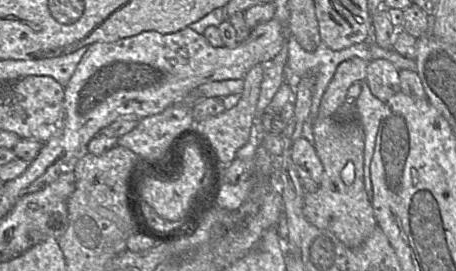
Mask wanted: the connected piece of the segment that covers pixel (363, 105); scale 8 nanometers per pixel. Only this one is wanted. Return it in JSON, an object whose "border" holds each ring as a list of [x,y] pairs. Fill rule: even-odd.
{"border":[[[362,82],[362,90],[355,100],[359,119],[364,133],[363,180],[365,191],[371,201],[373,195],[370,166],[376,145],[376,136],[380,120],[386,111],[386,103],[375,97],[367,84]]]}

